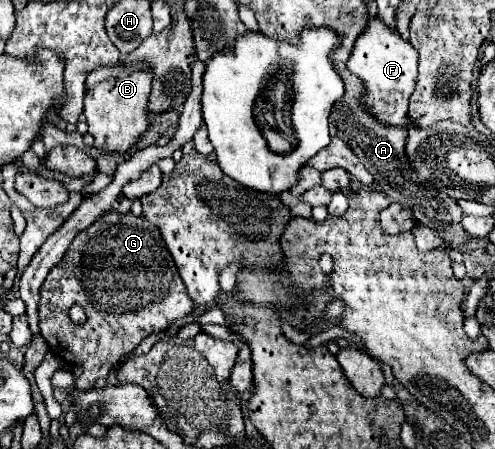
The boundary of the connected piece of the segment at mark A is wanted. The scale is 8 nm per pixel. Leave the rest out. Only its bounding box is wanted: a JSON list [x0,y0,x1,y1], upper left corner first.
[330,64,468,250]

